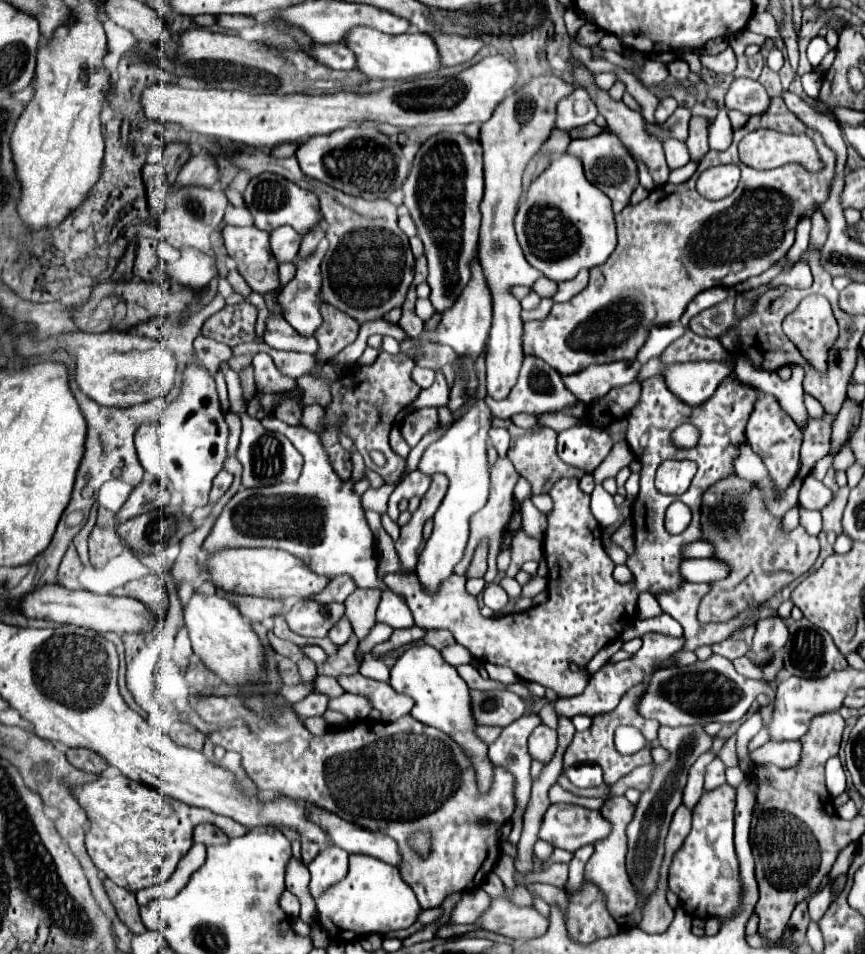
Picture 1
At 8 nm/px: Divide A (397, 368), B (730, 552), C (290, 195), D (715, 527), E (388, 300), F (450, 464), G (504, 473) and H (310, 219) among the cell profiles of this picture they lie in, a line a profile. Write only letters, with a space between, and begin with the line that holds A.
A
B D
C H
E
F
G

